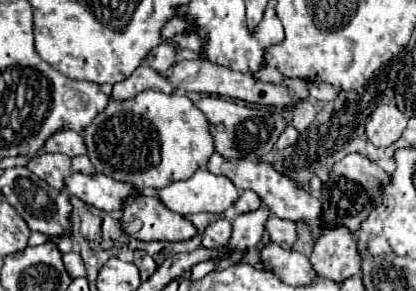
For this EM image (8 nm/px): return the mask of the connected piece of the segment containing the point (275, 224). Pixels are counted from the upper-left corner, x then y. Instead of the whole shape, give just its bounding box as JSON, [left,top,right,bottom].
[266,216,296,250]

